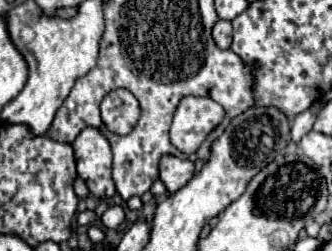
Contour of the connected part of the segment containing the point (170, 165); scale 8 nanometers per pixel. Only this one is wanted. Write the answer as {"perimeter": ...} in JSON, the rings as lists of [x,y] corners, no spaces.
{"perimeter":[[[163,156],[159,170],[161,170],[161,180],[171,194],[183,188],[191,180],[191,176],[195,176],[195,164],[191,160],[177,156]]]}

